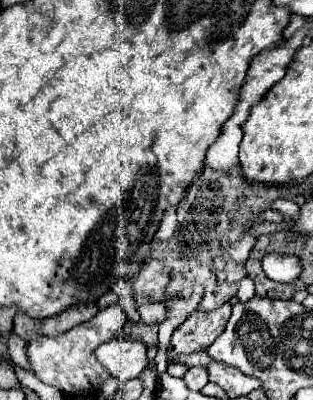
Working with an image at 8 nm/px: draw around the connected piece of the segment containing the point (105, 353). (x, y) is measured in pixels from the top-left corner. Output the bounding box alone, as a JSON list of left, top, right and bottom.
[95,338,149,382]

